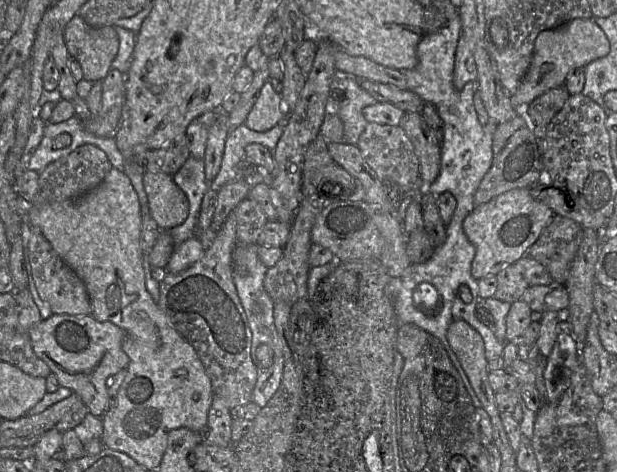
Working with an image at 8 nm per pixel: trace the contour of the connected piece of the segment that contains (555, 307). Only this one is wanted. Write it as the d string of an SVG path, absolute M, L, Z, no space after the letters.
M552 282L549 285L529 286L522 296L532 311L557 311L565 313L569 306L569 293L564 284Z

